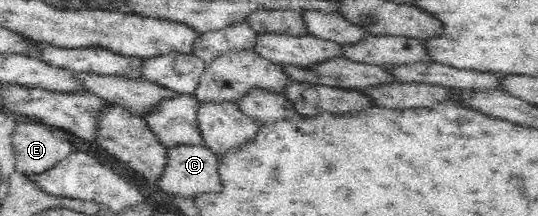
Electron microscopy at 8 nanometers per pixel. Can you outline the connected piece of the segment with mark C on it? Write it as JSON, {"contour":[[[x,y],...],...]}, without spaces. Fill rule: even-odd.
{"contour":[[[177,144],[175,146],[166,147],[166,157],[167,160],[163,172],[159,175],[157,180],[158,186],[165,192],[170,195],[176,194],[184,197],[191,197],[199,193],[203,194],[219,190],[219,156],[204,144]]]}

